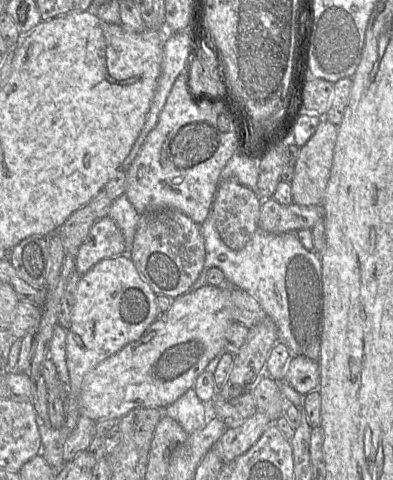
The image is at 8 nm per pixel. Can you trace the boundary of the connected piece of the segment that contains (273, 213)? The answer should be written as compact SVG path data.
M273 198L263 201L258 227L273 234L297 232L312 227L326 214L323 204L304 206L296 203L284 205Z

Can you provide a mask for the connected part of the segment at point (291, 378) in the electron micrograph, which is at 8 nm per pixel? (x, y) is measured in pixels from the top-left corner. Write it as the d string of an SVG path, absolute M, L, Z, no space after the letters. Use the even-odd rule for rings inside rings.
M292 355L285 370L284 380L302 396L318 390L320 383L318 361L304 355Z

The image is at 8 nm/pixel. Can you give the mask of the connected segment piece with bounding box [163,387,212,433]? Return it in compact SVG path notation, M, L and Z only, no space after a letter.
M193 387L166 407L163 414L177 421L187 433L193 433L203 428L209 417L212 416L209 405L198 398Z

